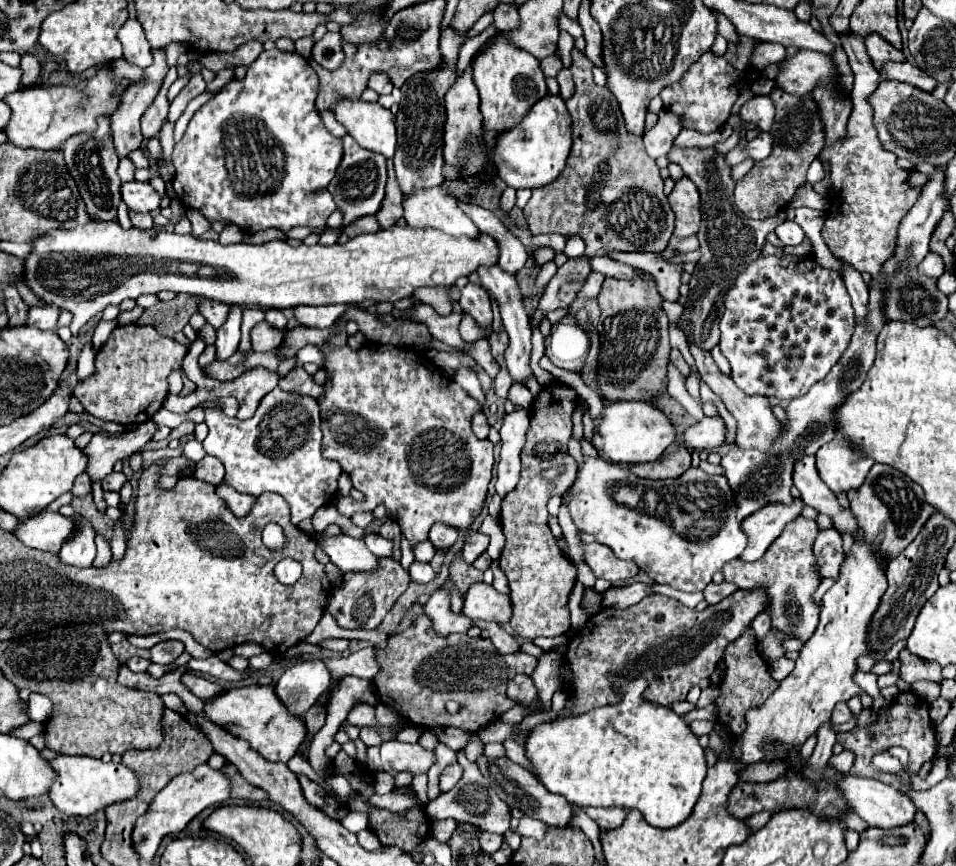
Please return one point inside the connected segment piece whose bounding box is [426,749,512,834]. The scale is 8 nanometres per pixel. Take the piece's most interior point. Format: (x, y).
(473, 800)

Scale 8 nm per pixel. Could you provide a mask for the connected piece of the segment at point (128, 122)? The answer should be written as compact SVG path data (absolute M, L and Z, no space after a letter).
M152 50L154 62L146 68L146 80L136 86L130 86L122 94L122 102L112 116L112 136L114 146L120 158L128 156L132 150L138 150L142 144L140 132L140 118L144 110L152 104L158 90L162 88L164 76L168 72L164 50Z

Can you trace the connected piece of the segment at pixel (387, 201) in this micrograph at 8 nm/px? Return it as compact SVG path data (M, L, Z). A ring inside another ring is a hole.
M388 160L388 184L386 184L386 198L382 202L380 212L376 214L382 228L390 228L396 224L398 218L402 218L402 190L398 186L392 160Z

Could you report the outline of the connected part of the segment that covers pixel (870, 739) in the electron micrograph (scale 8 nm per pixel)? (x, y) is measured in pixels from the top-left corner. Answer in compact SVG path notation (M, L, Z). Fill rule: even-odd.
M902 692L892 702L888 714L878 716L870 726L866 726L866 728L856 726L850 732L838 734L838 742L844 746L844 750L850 750L856 756L850 774L882 780L882 782L898 788L902 794L906 794L906 790L910 790L910 776L918 774L918 770L922 768L922 764L930 762L936 756L936 750L938 750L936 730L934 730L934 726L930 726L930 714L928 714L928 710L930 710L930 704L924 698L920 698L920 696L912 694L912 692ZM890 746L902 746L910 754L908 762L902 766L902 776L890 776L890 774L884 776L884 772L878 770L878 768L874 768L874 764L872 764L872 756L876 752L888 750Z

